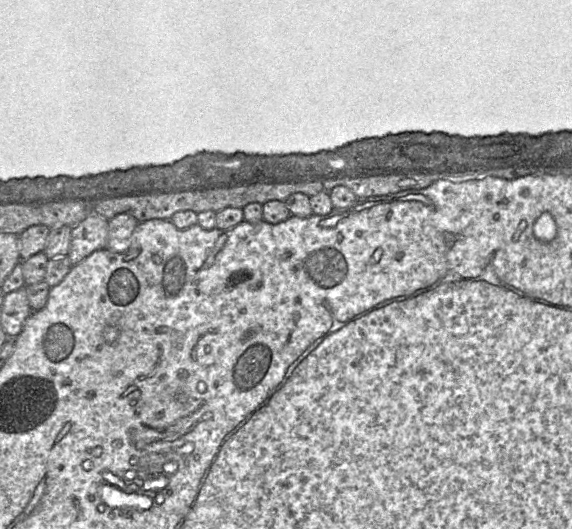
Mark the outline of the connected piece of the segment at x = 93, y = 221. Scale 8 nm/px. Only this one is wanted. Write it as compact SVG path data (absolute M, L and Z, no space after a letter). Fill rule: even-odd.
M92 216L72 229L68 257L73 265L82 262L96 250L106 249L109 220Z

